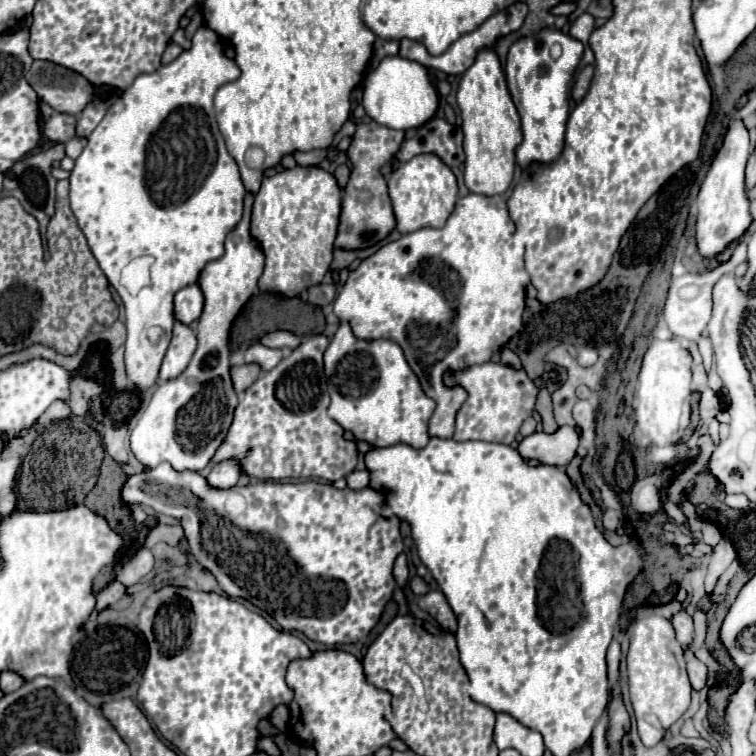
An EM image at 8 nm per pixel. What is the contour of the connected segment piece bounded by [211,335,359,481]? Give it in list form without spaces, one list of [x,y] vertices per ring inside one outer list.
[[[311,335],[307,337],[289,357],[285,357],[275,369],[265,371],[259,379],[243,393],[235,409],[233,423],[219,445],[211,463],[219,463],[225,459],[239,461],[239,467],[245,475],[261,479],[261,481],[279,481],[279,479],[307,479],[307,477],[321,477],[327,481],[337,481],[347,477],[359,461],[359,451],[353,439],[345,439],[345,431],[339,423],[329,419],[329,393],[327,393],[327,379],[323,373],[323,351],[329,339],[325,335]]]

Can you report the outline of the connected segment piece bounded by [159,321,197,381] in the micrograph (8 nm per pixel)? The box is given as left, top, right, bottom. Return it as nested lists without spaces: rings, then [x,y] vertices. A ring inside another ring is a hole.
[[[175,321],[173,339],[171,339],[171,345],[165,353],[165,359],[163,359],[163,365],[159,371],[159,379],[161,381],[175,379],[187,367],[195,349],[197,349],[195,333],[187,325],[183,325],[181,321]]]

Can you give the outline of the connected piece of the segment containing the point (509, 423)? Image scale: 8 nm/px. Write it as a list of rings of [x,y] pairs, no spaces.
[[[483,363],[477,367],[471,367],[469,371],[459,371],[453,377],[445,379],[447,385],[459,383],[469,391],[469,399],[463,403],[463,407],[457,413],[455,419],[455,435],[457,441],[495,441],[511,445],[519,433],[521,423],[531,415],[535,407],[537,387],[531,383],[525,371],[513,371],[507,365],[501,363]]]

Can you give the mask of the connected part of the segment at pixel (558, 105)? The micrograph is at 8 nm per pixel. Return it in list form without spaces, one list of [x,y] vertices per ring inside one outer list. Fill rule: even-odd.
[[[543,29],[535,37],[519,39],[511,45],[507,53],[505,63],[505,79],[509,93],[513,97],[513,103],[521,117],[521,131],[523,131],[523,143],[517,147],[517,163],[523,167],[523,177],[529,177],[527,169],[533,165],[533,161],[553,163],[559,159],[563,145],[565,145],[565,125],[569,117],[569,103],[567,95],[571,91],[573,73],[579,65],[579,59],[583,55],[583,45],[563,35],[555,29]],[[537,41],[543,41],[543,49],[537,49]],[[559,49],[555,59],[551,57],[551,51]]]

